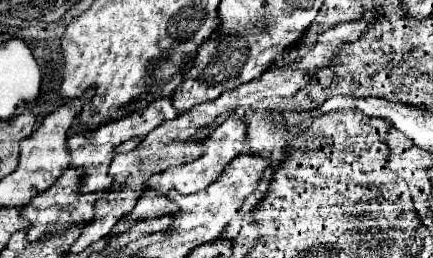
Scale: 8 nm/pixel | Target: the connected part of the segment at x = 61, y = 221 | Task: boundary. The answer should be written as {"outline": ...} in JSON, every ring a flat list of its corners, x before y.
{"outline":[[69,168,49,190,45,190,43,194,37,194,27,206,22,209,21,215,29,222,27,228,27,238,31,242,39,240,45,234,55,234,65,230,71,224,88,222,95,216,95,202,107,192,107,190,99,190,99,192,91,192,91,194,83,194,81,188,81,176,83,170,81,168]]}

